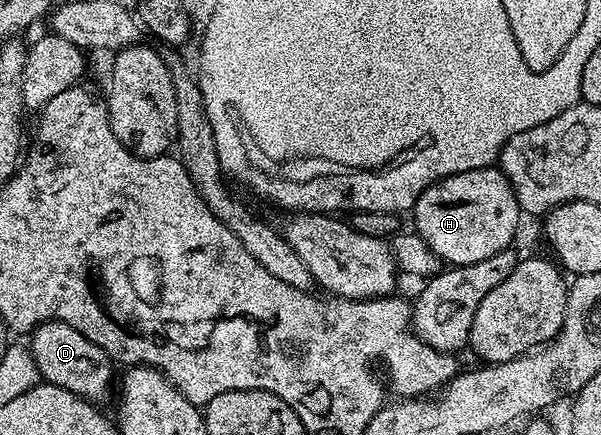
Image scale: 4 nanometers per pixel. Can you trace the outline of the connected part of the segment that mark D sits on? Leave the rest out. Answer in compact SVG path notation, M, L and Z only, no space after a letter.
M47 320L33 329L30 339L28 349L45 383L70 390L75 396L95 404L103 404L109 398L111 390L113 393L116 374L112 372L112 358L68 323Z

